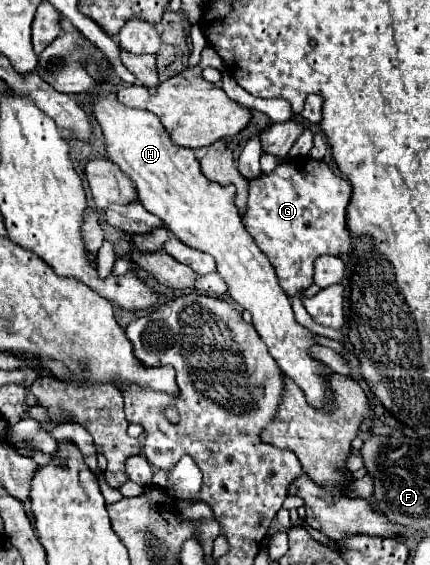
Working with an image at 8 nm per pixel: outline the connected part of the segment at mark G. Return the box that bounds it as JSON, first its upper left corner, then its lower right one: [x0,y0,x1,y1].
[243,158,353,296]

